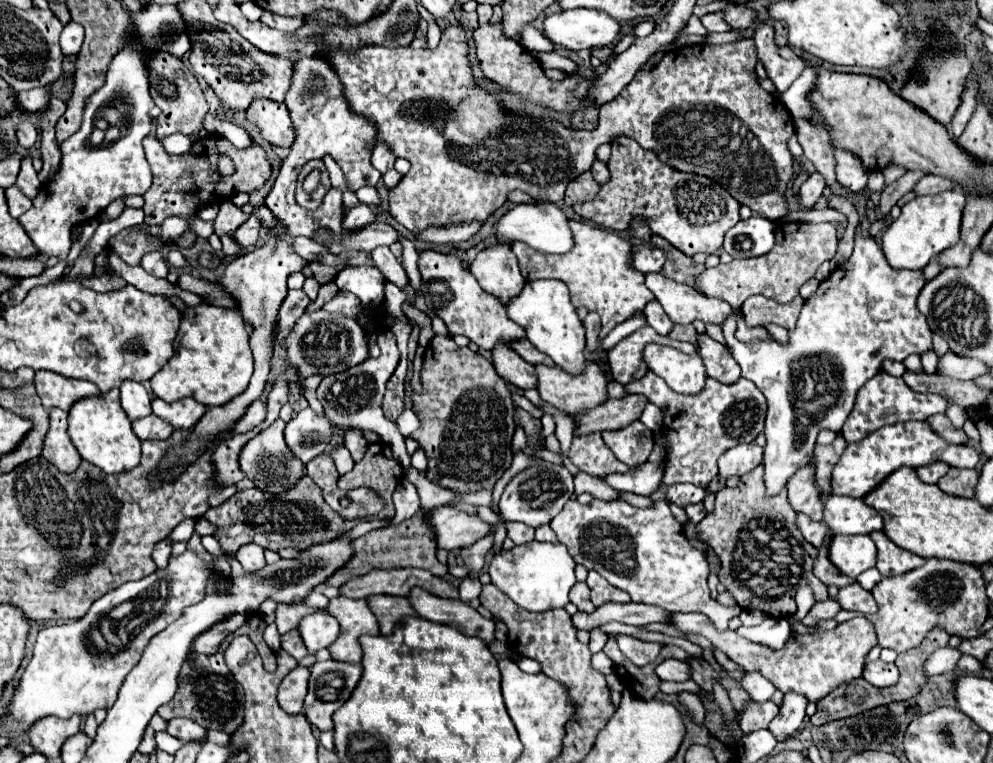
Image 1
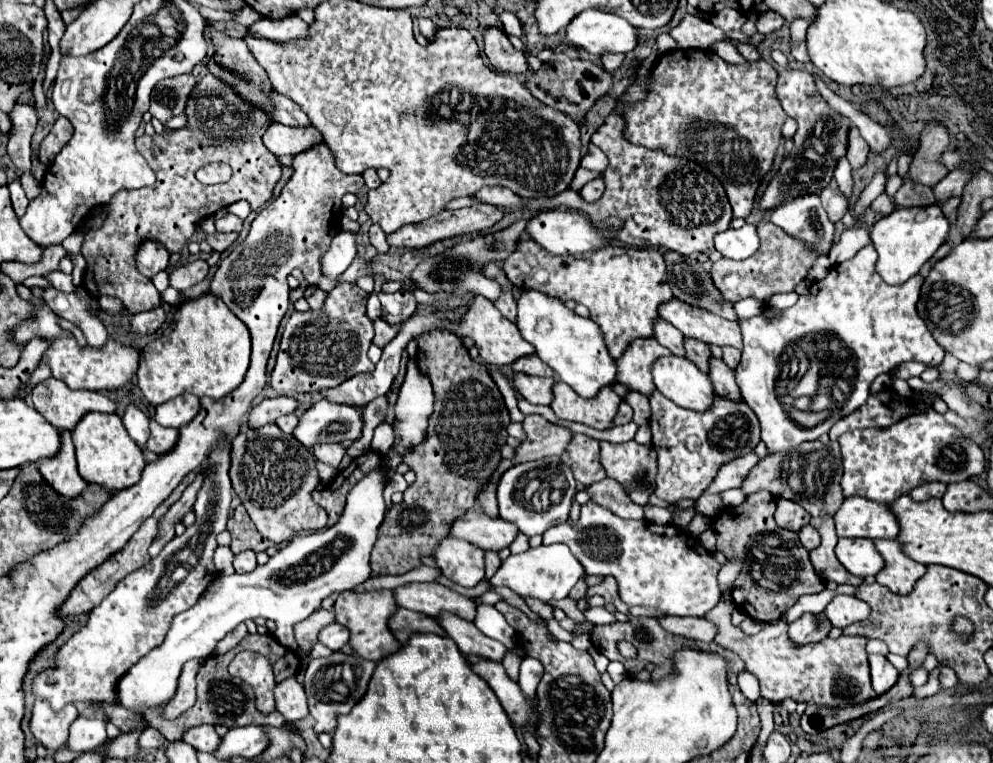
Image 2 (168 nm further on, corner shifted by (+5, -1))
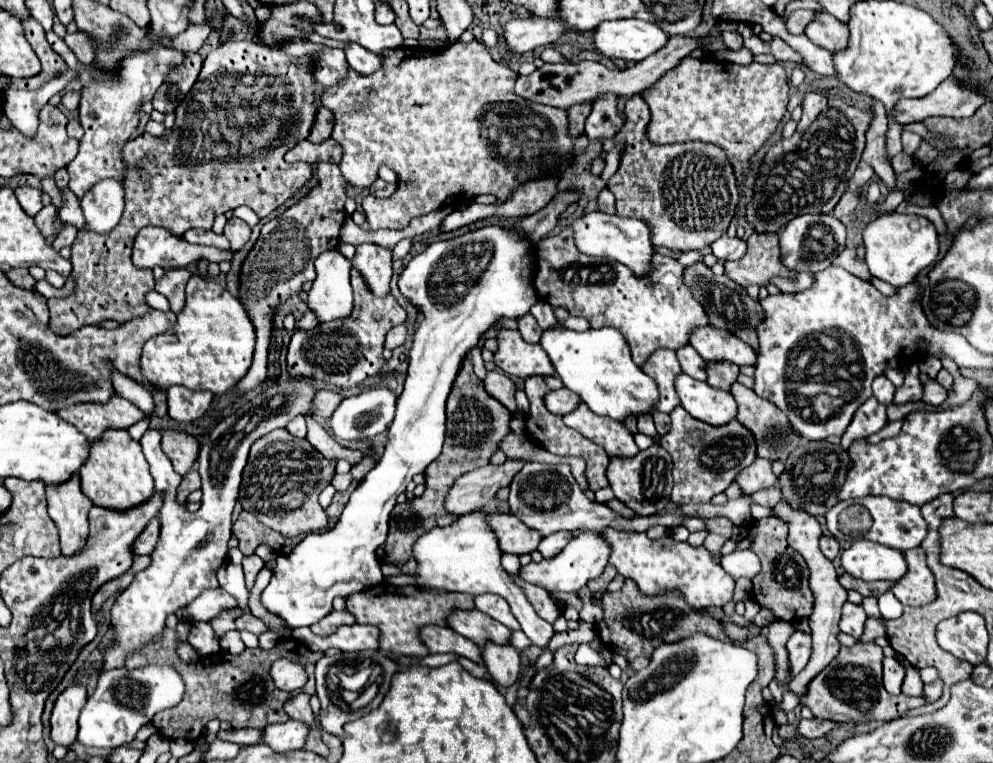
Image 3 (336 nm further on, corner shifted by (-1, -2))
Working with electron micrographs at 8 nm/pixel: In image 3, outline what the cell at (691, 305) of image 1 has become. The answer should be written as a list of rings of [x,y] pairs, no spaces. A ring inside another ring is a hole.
[[[699,326],[689,338],[691,346],[705,360],[729,360],[737,366],[755,364],[755,350],[735,334],[729,334],[729,330],[721,330],[715,326]]]

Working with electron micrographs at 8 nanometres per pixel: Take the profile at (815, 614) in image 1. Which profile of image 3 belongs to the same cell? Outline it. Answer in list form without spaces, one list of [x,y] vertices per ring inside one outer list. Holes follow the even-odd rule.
[[[795,630],[787,642],[787,652],[789,652],[793,676],[799,674],[809,662],[809,654],[811,654],[809,642],[811,642],[811,636],[807,632],[801,632],[801,630]]]

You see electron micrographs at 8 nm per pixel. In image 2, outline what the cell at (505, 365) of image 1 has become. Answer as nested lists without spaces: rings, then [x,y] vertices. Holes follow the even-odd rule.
[[[515,373],[513,385],[515,389],[529,401],[535,405],[551,405],[553,401],[553,385],[557,383],[555,377],[545,379],[545,377],[527,377],[527,375],[519,375]]]

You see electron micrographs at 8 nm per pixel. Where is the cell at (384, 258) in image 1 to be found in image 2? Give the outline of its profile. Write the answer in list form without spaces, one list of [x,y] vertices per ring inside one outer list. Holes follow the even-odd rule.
[[[371,225],[369,241],[371,241],[371,245],[376,248],[378,253],[386,253],[390,248],[389,243],[387,243],[387,233],[379,225]]]

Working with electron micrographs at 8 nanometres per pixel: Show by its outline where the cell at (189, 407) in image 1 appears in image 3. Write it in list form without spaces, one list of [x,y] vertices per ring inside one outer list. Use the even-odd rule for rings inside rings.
[[[171,386],[167,390],[167,404],[169,404],[169,416],[175,422],[193,422],[201,418],[213,400],[213,394],[209,392],[193,392],[183,386]]]

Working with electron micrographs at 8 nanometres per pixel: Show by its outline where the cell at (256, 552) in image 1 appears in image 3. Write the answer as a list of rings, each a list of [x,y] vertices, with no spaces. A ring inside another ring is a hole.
[[[251,554],[251,556],[245,556],[243,558],[243,572],[245,572],[245,582],[247,582],[247,588],[251,590],[253,584],[255,584],[255,576],[257,572],[263,568],[263,560],[257,556],[257,554]]]

